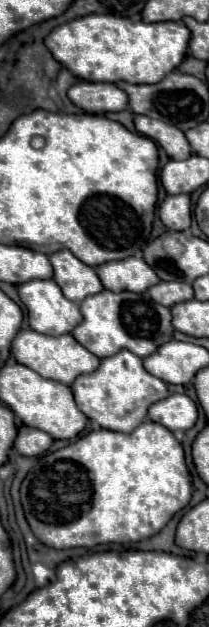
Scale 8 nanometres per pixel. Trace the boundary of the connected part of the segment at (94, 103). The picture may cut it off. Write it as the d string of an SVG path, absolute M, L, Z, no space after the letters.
M77 82L67 90L67 96L75 106L89 114L121 112L127 108L127 94L115 84L105 82Z

